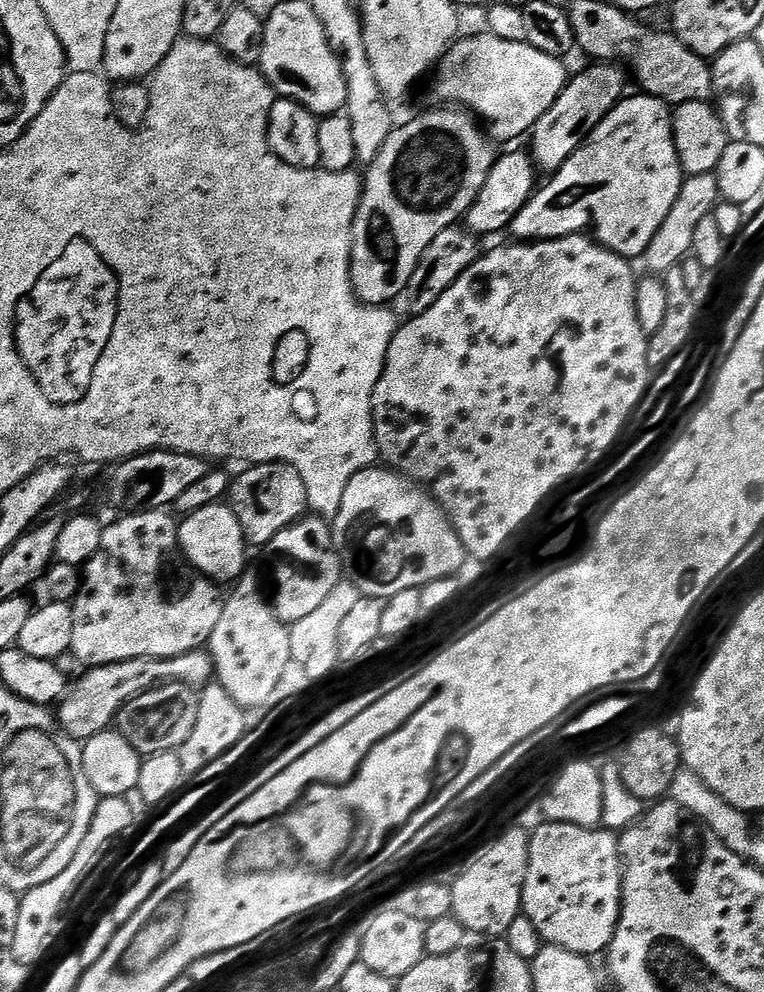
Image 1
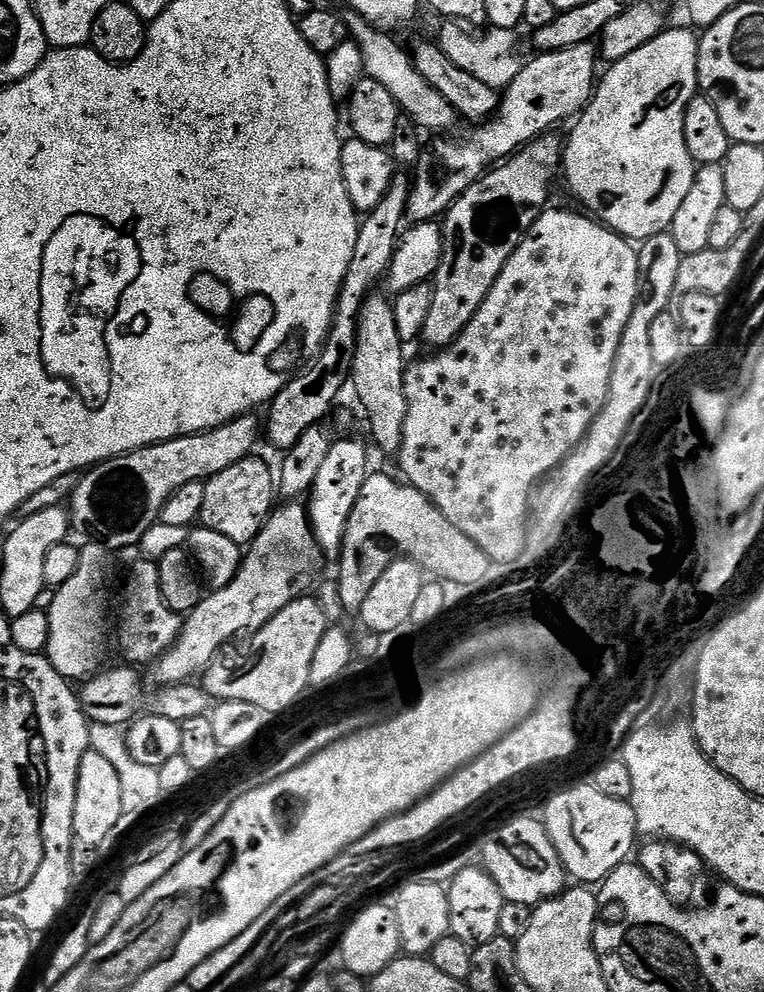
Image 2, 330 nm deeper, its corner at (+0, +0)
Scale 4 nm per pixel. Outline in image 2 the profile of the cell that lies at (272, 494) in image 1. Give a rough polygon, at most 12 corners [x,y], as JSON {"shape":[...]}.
{"shape":[[247,456],[204,485],[199,523],[247,546],[274,511],[274,472]]}

